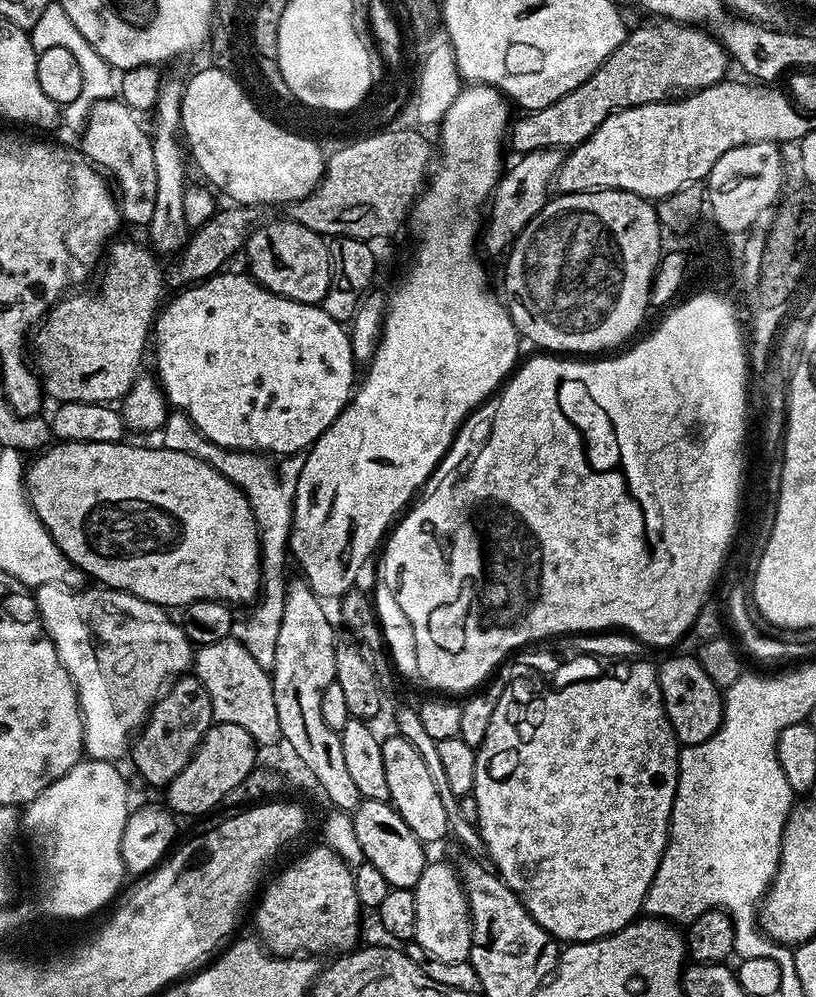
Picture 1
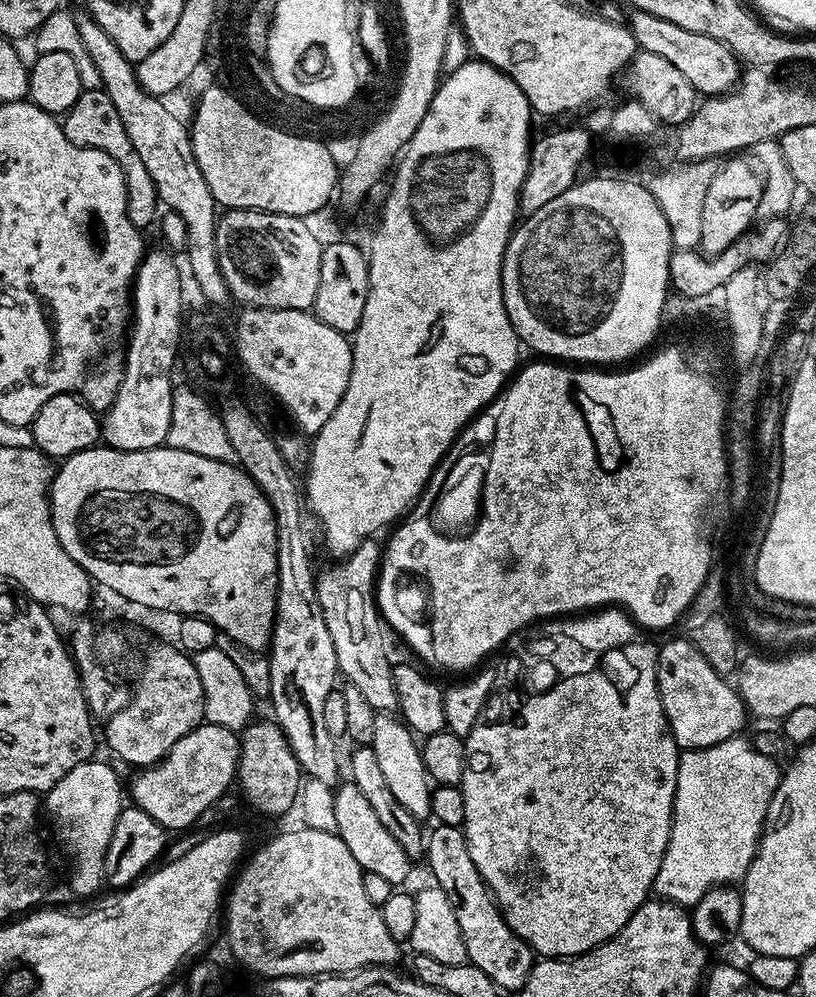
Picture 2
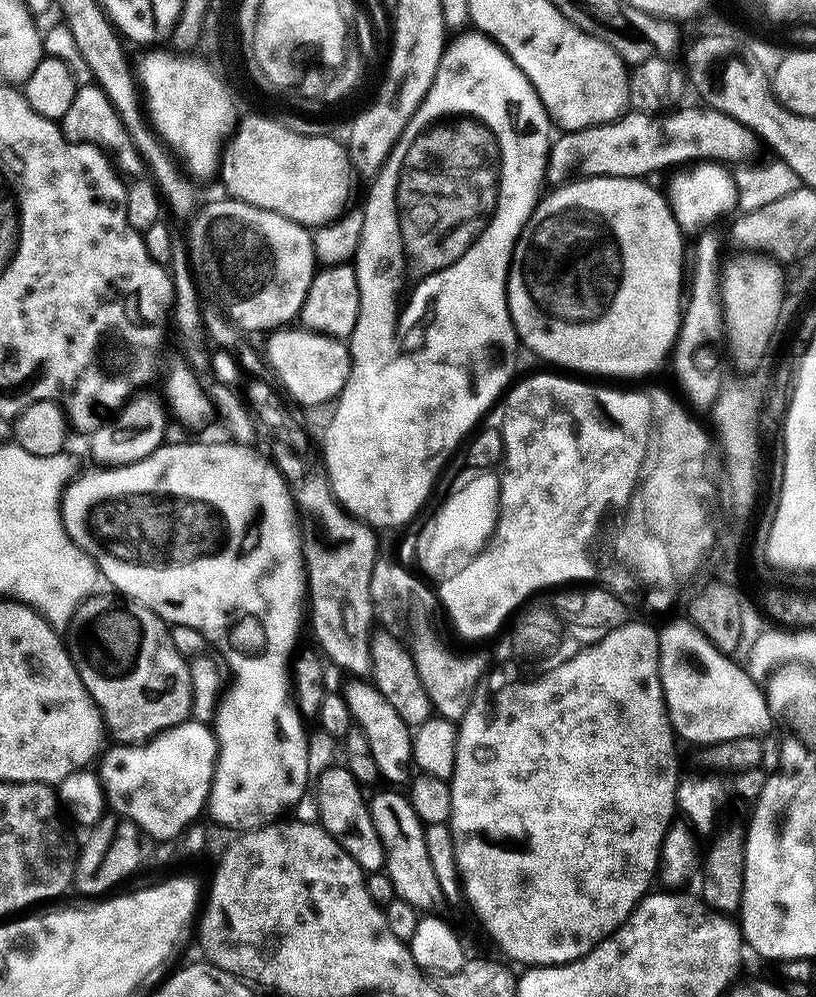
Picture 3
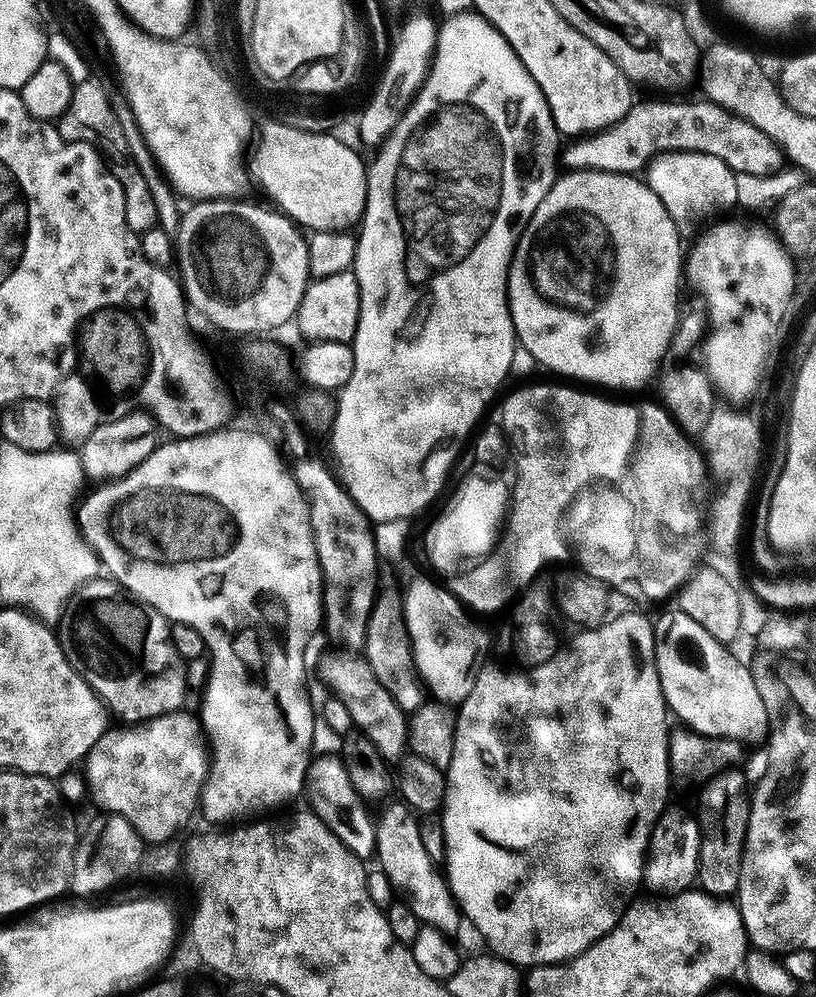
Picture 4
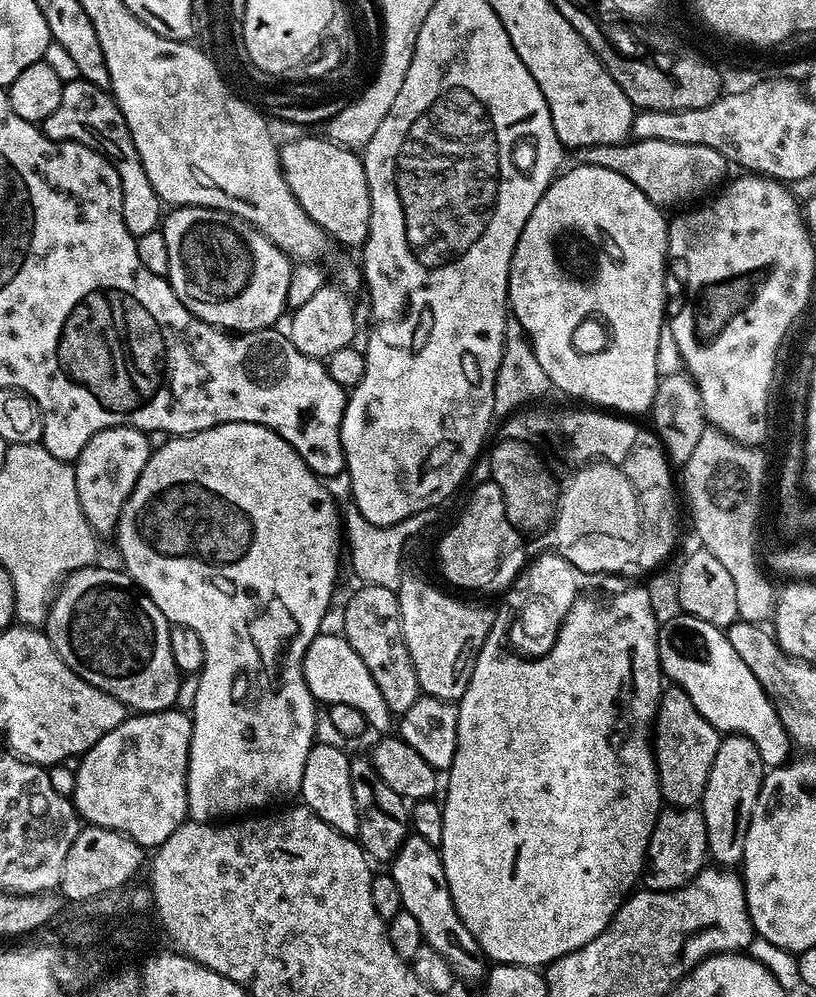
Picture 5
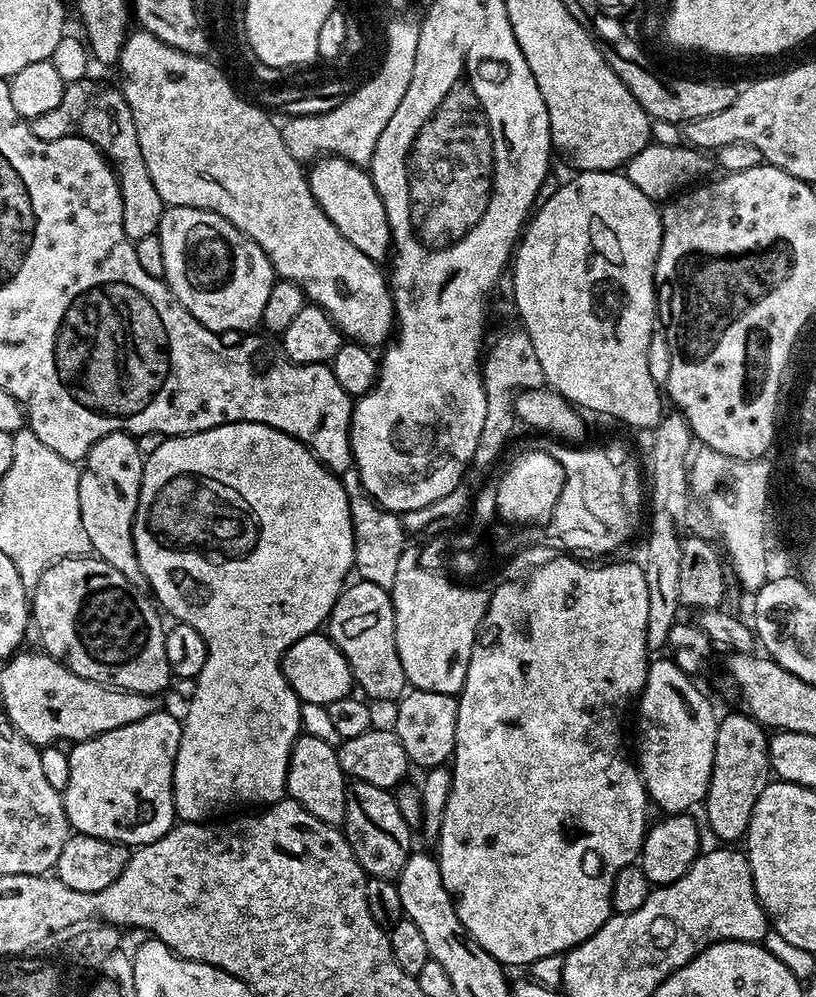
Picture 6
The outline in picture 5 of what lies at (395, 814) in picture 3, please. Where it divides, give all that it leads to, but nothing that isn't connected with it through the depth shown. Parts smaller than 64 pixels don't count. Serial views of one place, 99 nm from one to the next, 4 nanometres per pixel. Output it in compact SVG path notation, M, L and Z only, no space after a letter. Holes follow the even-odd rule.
M409 835L390 862L390 871L394 882L398 882L398 890L402 890L404 911L414 914L418 926L422 926L425 945L442 954L461 981L483 981L486 957L454 906L437 845L426 842L426 838L421 836Z

